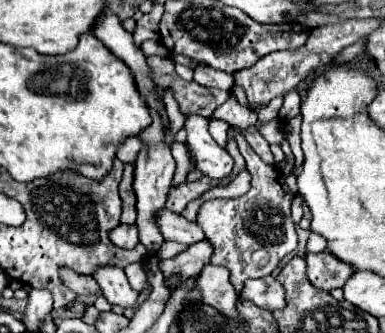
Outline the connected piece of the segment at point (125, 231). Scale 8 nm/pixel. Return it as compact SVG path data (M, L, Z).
M118 224L110 230L110 242L120 248L134 248L138 244L138 226L136 224Z

